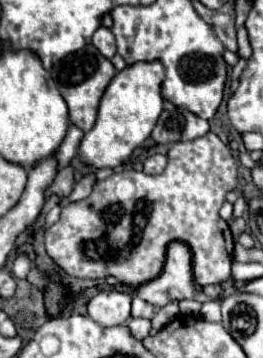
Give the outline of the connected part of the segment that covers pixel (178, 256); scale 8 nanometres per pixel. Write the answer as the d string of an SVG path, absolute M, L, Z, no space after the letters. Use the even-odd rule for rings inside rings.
M174 241L168 247L168 257L164 271L134 289L134 295L152 303L154 307L164 307L172 299L192 299L194 285L192 285L192 273L188 271L190 263L190 251L184 243Z

